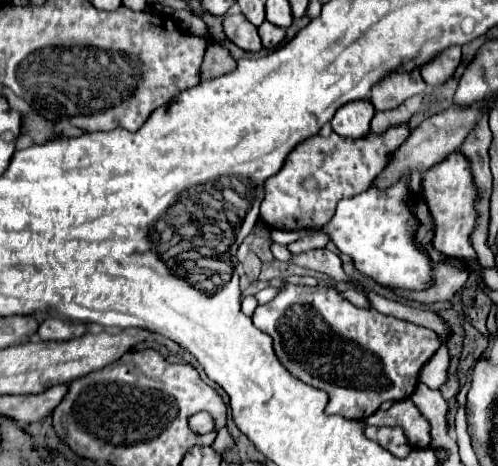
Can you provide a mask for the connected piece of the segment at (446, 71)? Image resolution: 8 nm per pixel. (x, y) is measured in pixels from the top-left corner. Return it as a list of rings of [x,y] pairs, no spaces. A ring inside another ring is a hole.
[[[459,45],[447,47],[439,55],[435,55],[433,61],[429,61],[421,67],[421,75],[427,85],[431,85],[431,87],[441,85],[453,75],[459,61],[461,61],[461,47]]]

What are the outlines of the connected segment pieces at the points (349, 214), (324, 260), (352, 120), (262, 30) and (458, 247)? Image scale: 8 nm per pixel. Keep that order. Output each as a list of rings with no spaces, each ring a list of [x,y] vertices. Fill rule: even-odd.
[[[401,177],[397,183],[389,185],[387,189],[371,187],[365,193],[359,193],[351,199],[341,199],[331,221],[317,229],[303,229],[303,231],[283,231],[271,229],[271,239],[279,245],[289,245],[297,239],[313,231],[321,231],[333,241],[333,245],[349,255],[355,263],[355,269],[383,287],[389,289],[405,289],[405,291],[425,291],[433,285],[431,277],[431,261],[429,257],[417,249],[413,243],[415,233],[419,229],[419,221],[409,209],[409,189],[407,179]]]
[[[313,249],[313,251],[301,253],[301,255],[293,255],[293,263],[301,265],[305,269],[313,269],[313,271],[325,273],[331,279],[335,279],[337,283],[353,283],[345,275],[345,271],[341,269],[341,259],[331,249]]]
[[[353,101],[343,105],[335,117],[331,119],[333,131],[337,131],[341,137],[359,139],[369,133],[369,123],[375,115],[375,109],[369,101]]]
[[[263,21],[263,25],[259,27],[259,35],[263,39],[263,47],[273,49],[285,37],[285,29],[277,27],[277,25],[269,23],[269,21]]]
[[[451,153],[445,161],[423,173],[423,199],[435,219],[433,247],[457,259],[475,259],[469,235],[475,229],[477,189],[473,185],[473,175],[469,173],[469,161],[465,161],[461,153]]]

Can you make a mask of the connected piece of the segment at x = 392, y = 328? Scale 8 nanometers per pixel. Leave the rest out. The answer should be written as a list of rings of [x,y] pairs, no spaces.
[[[283,285],[283,291],[269,303],[259,305],[253,323],[263,333],[271,335],[273,349],[283,363],[283,367],[307,385],[313,385],[329,393],[329,415],[341,415],[345,419],[365,421],[373,415],[383,401],[399,401],[411,397],[419,383],[419,371],[441,347],[439,335],[427,327],[395,319],[383,313],[371,313],[369,309],[359,309],[339,295],[333,287],[301,287]]]

